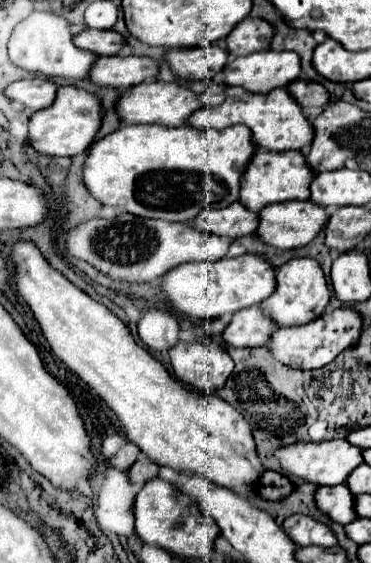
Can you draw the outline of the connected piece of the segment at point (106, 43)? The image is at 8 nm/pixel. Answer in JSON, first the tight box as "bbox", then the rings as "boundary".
{"bbox":[73,27,125,55],"boundary":[[[87,27],[73,37],[73,43],[83,51],[91,51],[93,55],[117,55],[125,45],[125,39],[113,29],[101,31]]]}

